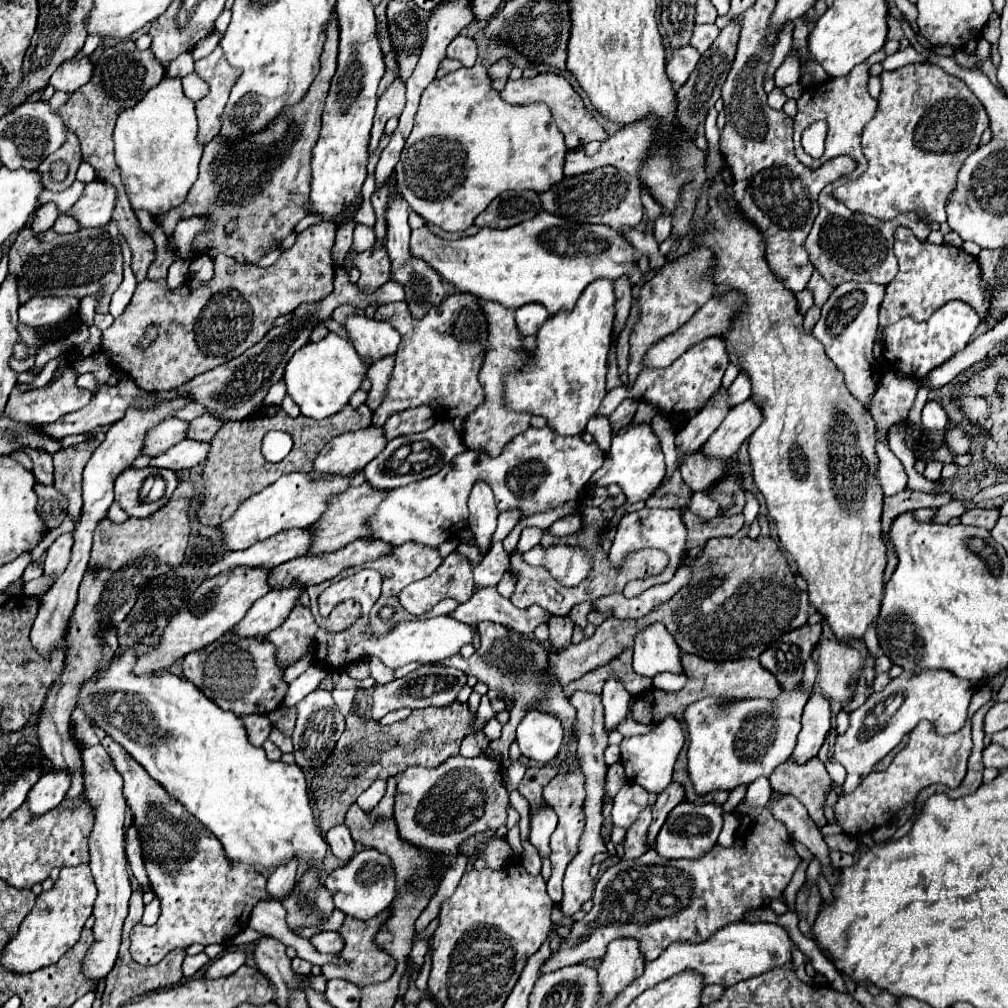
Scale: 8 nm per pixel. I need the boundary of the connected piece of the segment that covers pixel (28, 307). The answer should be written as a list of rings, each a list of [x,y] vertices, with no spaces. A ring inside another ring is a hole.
[[[42,297],[30,299],[18,309],[18,321],[28,327],[56,325],[78,311],[78,299],[74,297]]]

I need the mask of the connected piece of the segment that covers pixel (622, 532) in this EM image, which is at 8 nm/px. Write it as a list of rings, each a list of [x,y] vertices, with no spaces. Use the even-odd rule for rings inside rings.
[[[640,509],[640,511],[634,511],[632,515],[624,515],[624,519],[620,521],[618,525],[618,533],[616,533],[616,539],[612,543],[612,549],[610,549],[610,563],[614,567],[622,567],[622,563],[626,561],[626,555],[638,551],[638,549],[644,549],[644,547],[654,547],[654,549],[662,549],[668,553],[670,557],[670,565],[666,567],[666,571],[662,575],[656,575],[652,579],[638,579],[634,583],[628,583],[624,587],[624,597],[636,597],[640,593],[644,593],[648,589],[648,585],[660,585],[660,583],[668,583],[674,575],[674,571],[680,567],[680,561],[682,561],[682,555],[686,551],[686,525],[682,521],[682,513],[676,511],[676,509]]]

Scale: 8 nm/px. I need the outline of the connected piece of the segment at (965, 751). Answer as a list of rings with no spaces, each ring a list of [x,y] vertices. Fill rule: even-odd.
[[[982,685],[976,689],[970,707],[968,707],[968,721],[966,725],[950,735],[950,737],[938,737],[934,733],[934,727],[930,721],[920,721],[916,729],[910,733],[908,745],[894,757],[890,767],[880,773],[870,773],[852,793],[846,793],[844,797],[838,797],[838,803],[834,807],[834,815],[838,825],[844,829],[844,833],[856,837],[858,833],[872,833],[872,827],[882,827],[888,825],[898,811],[902,811],[906,805],[910,805],[916,795],[934,783],[942,783],[948,787],[958,787],[966,775],[966,761],[972,749],[972,739],[970,739],[970,719],[972,715],[986,705],[992,699],[990,687]]]

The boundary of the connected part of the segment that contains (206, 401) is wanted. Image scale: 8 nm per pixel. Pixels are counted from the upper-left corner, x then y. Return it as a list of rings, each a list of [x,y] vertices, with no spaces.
[[[338,267],[336,277],[334,277],[334,291],[330,295],[326,295],[326,299],[322,299],[318,303],[302,303],[298,309],[294,309],[292,319],[286,325],[272,327],[264,335],[264,339],[260,343],[256,343],[254,347],[250,347],[244,355],[240,355],[238,359],[232,359],[230,363],[222,363],[220,367],[216,367],[212,371],[206,371],[206,373],[194,377],[192,381],[184,383],[178,389],[158,393],[158,401],[178,397],[178,395],[190,395],[194,401],[206,405],[210,413],[220,413],[228,421],[240,421],[240,419],[244,419],[240,415],[248,417],[252,413],[254,405],[262,403],[268,389],[282,379],[284,367],[290,361],[290,357],[294,355],[294,351],[310,341],[310,335],[312,335],[312,329],[316,327],[316,323],[326,323],[332,319],[332,313],[336,307],[352,303],[358,309],[366,309],[368,305],[374,305],[374,303],[376,303],[376,307],[380,307],[386,303],[402,301],[402,299],[404,299],[404,289],[402,289],[402,285],[398,287],[396,281],[388,281],[376,293],[366,295],[366,293],[358,291],[358,287],[354,283],[348,281],[346,269]]]

